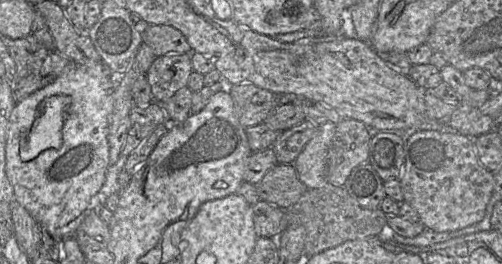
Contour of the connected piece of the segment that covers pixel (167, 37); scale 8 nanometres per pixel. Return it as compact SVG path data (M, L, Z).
M149 24L142 33L142 39L156 57L193 52L184 34L170 25Z

